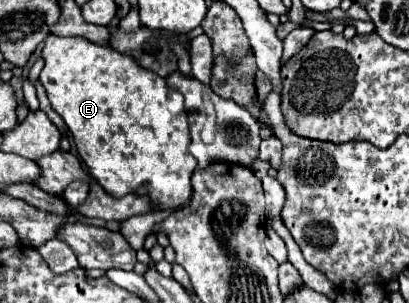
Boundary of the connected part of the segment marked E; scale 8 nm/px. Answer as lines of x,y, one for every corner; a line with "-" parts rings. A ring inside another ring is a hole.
47,36
45,40
45,46
43,46
43,52
41,52
43,60
45,60
45,66
41,70
41,76
39,76
39,82
43,84
45,92
47,92
47,98
51,102
51,108
65,120
73,140
75,140
75,146
77,146
77,154
79,158
85,162
85,166
89,168
89,174
113,196
125,196
141,186
147,186
149,188
149,196
155,200
155,204
159,202
159,206
165,210
165,208
177,208
181,204
185,204
189,198
191,198
191,174
195,170
195,158
193,154
189,152
189,142
191,142
191,136
189,136
189,124
187,124
187,112
185,112
185,106
183,106
183,96
175,90
171,90
167,84
165,84
165,78
141,68
133,58
125,56
125,54
119,54
117,50
113,48
107,48
107,46
99,46
99,44
93,44
93,42
87,42
85,38
79,38
79,36

